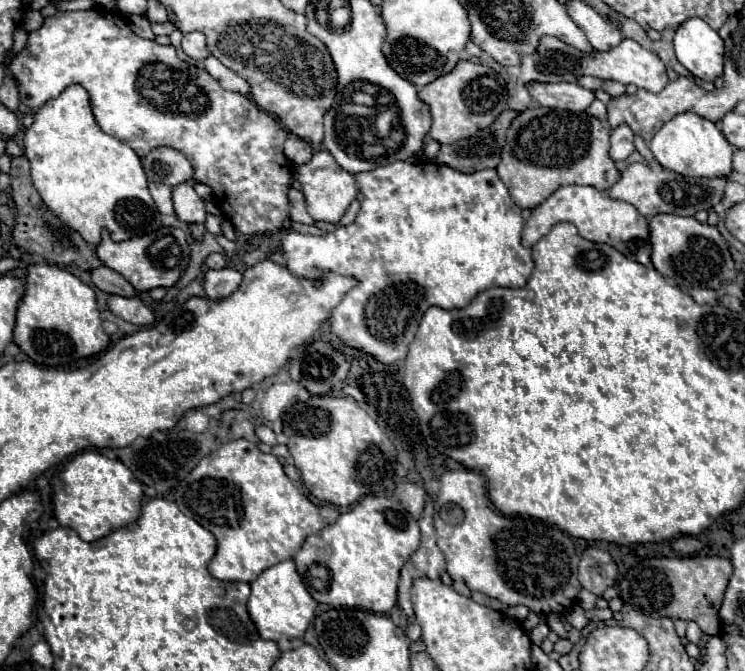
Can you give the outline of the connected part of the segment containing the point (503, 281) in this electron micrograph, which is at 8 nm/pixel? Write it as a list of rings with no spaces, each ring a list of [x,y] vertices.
[[[393,162],[371,172],[355,174],[355,182],[357,190],[365,194],[365,198],[353,224],[341,226],[323,236],[299,234],[289,228],[283,236],[283,258],[291,274],[319,278],[323,270],[333,270],[359,280],[329,318],[331,332],[347,346],[357,346],[383,364],[403,360],[417,324],[429,306],[451,310],[467,306],[475,294],[491,286],[523,288],[527,284],[535,262],[531,258],[531,248],[521,244],[525,220],[521,208],[513,202],[507,186],[497,176],[497,170],[463,174],[433,162]]]

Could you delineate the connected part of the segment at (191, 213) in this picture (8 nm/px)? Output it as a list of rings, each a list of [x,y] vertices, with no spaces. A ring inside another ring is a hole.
[[[185,182],[185,184],[179,184],[177,188],[173,188],[173,206],[175,206],[175,214],[181,222],[187,222],[187,224],[205,222],[205,216],[207,216],[205,202],[197,196],[191,182]]]

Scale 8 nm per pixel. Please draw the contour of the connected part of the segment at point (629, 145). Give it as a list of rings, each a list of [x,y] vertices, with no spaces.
[[[625,124],[613,128],[611,132],[611,158],[615,162],[625,160],[629,154],[635,152],[635,144],[633,144],[633,130]]]

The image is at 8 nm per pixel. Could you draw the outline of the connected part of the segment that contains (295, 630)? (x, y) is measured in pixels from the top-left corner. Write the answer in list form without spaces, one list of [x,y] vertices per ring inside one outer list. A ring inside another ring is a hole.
[[[293,560],[279,562],[271,568],[267,568],[253,584],[251,584],[251,596],[247,602],[251,620],[255,622],[261,638],[265,640],[279,640],[283,634],[291,638],[303,638],[307,626],[316,617],[317,602],[307,592],[301,576],[295,570]]]

